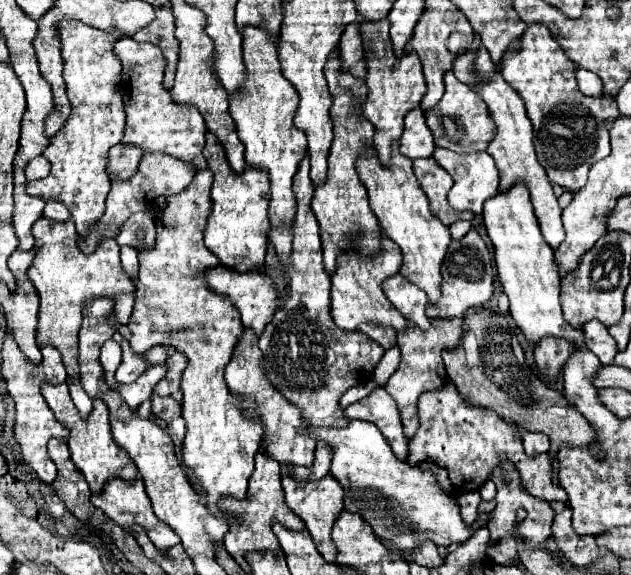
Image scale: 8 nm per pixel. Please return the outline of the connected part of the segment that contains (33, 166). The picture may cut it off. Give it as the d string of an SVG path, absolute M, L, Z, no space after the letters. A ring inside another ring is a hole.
M34 158L34 160L30 160L30 162L26 164L24 172L26 172L28 182L32 182L32 180L42 180L42 178L46 178L46 176L50 174L50 164L48 164L48 160L44 160L44 158Z

